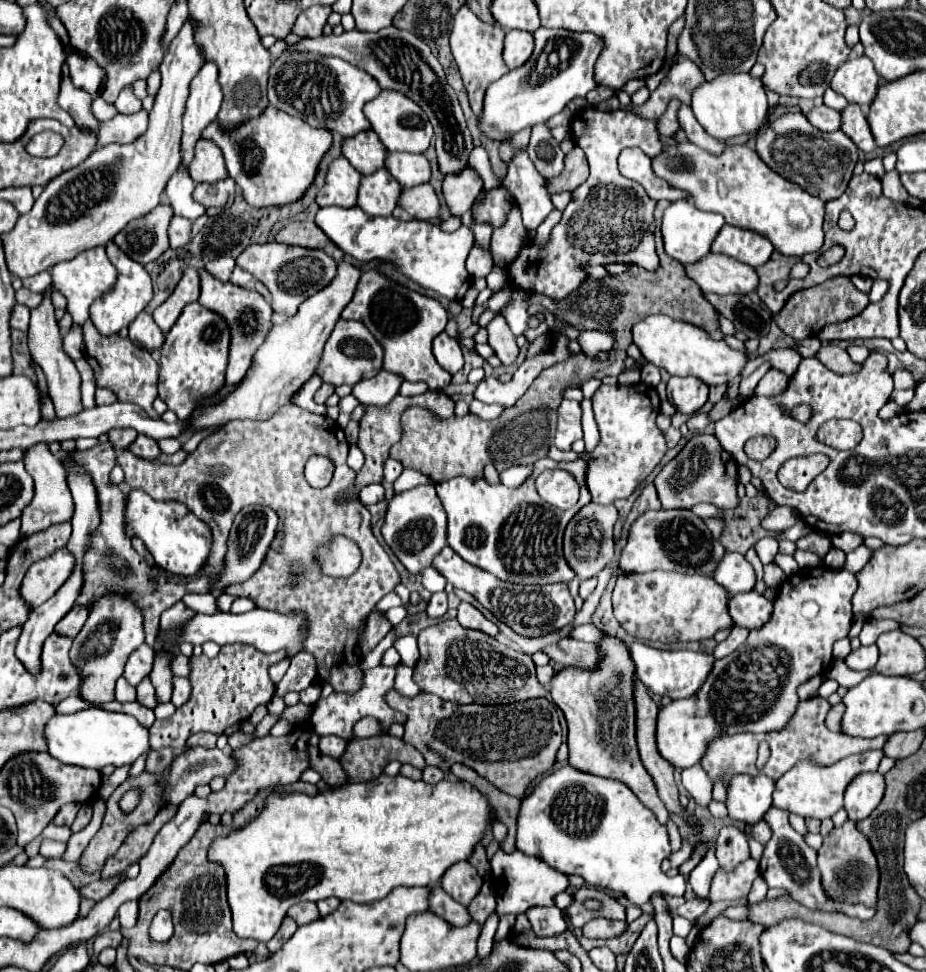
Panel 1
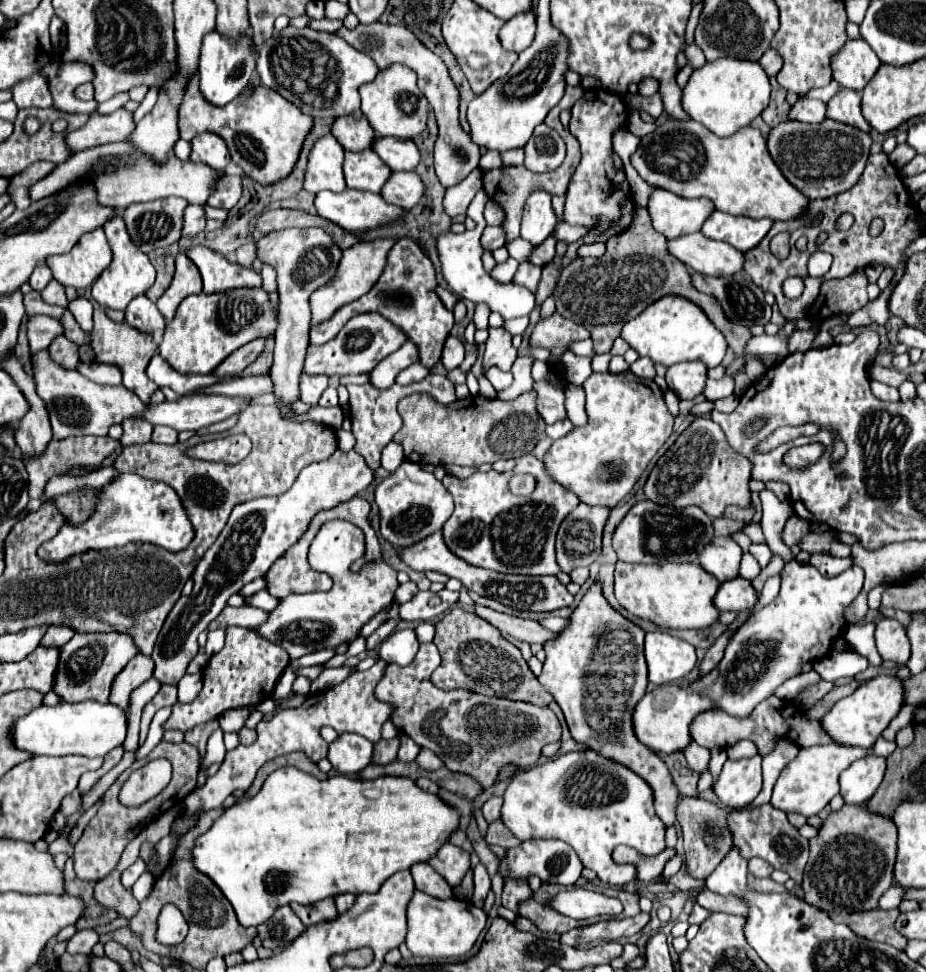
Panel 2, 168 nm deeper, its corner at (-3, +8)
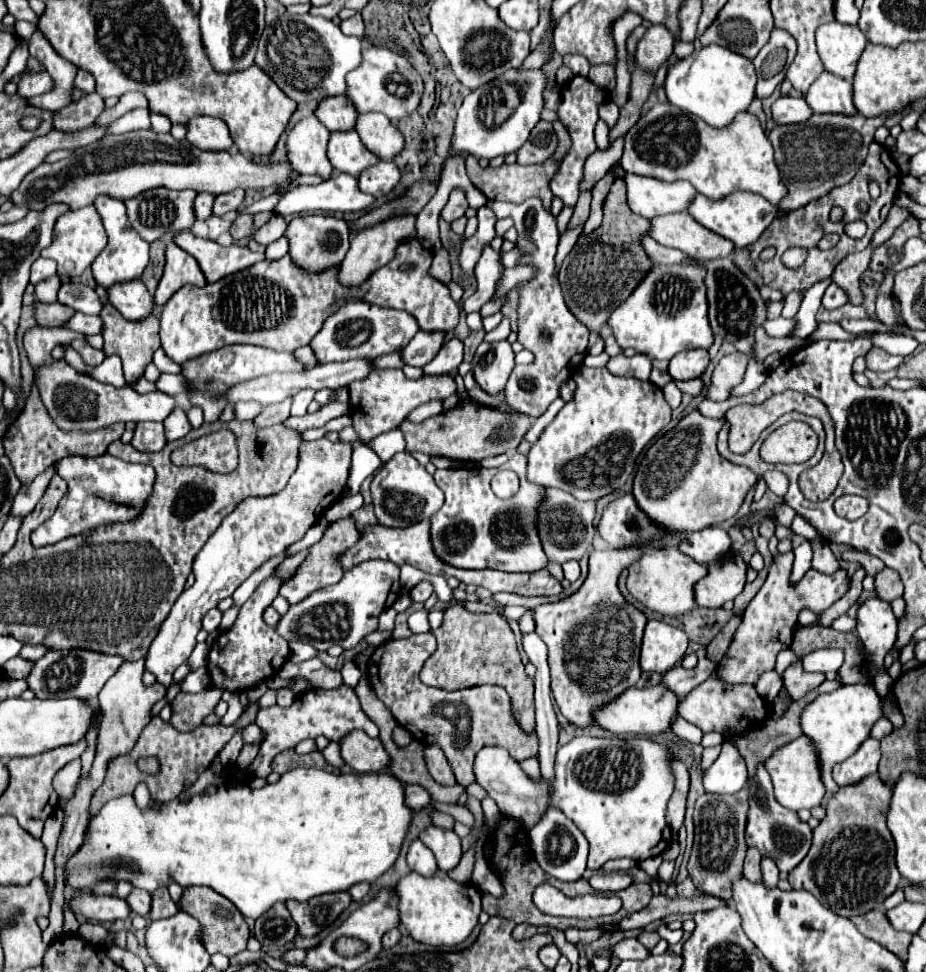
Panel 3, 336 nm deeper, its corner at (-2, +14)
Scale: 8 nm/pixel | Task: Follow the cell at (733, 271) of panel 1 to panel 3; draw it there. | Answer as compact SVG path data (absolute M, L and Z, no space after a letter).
M688 211L654 217L650 221L648 235L660 245L684 251L690 259L728 257L734 251L732 241L704 229L690 217Z

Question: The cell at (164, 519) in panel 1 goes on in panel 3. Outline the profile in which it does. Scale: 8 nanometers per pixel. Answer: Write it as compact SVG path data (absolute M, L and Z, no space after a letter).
M108 453L100 457L68 455L56 465L56 473L68 483L68 493L60 499L56 513L32 533L32 545L44 547L58 543L64 537L78 535L98 525L116 521L130 521L142 509L142 503L150 497L156 473L152 465L128 463Z

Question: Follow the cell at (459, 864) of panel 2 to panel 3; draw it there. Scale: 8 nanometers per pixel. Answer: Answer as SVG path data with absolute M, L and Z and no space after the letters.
M430 825L420 833L420 841L434 853L436 863L442 871L450 871L458 865L462 857L462 847L460 837L454 831Z

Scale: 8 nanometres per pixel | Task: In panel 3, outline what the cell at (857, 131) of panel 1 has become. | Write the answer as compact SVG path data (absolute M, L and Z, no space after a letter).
M828 71L820 73L820 77L812 83L806 103L814 113L856 113L852 103L852 83Z

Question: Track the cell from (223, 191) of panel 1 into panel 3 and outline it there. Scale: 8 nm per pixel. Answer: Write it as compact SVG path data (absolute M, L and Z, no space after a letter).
M236 189L232 193L224 193L224 195L218 195L216 201L214 201L214 215L222 217L230 211L238 211L244 203L244 191L242 189Z

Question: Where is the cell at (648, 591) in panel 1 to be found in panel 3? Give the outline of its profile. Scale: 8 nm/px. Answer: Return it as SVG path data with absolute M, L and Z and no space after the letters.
M656 549L656 553L646 553L628 569L628 591L648 609L664 615L682 615L696 605L694 583L704 575L706 567L692 561L678 549Z

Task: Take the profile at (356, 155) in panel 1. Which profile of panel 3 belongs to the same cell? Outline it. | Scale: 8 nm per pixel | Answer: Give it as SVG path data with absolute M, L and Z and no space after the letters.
M326 97L318 103L314 113L320 123L330 131L350 131L356 125L358 111L352 105L352 101L344 97Z

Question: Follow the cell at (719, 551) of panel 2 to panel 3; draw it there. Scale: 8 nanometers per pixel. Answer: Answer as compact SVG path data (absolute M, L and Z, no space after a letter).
M706 527L696 533L688 533L680 541L678 549L700 565L708 565L730 551L730 537L722 527Z

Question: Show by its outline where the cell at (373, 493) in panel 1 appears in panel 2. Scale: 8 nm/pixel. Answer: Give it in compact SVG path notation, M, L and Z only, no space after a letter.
M335 451L329 459L307 465L287 493L239 503L217 541L199 561L199 587L195 587L189 597L179 597L163 623L151 655L155 661L153 677L161 683L177 685L185 675L189 661L197 655L197 635L221 613L221 609L227 605L227 599L245 583L263 577L273 561L279 559L293 543L297 543L317 511L331 509L337 503L351 499L353 495L365 491L373 479L375 473L365 465L361 455L355 451Z

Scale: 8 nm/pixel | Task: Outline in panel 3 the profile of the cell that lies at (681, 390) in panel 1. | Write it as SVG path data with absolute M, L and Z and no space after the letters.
M690 349L672 357L668 365L668 373L676 381L688 381L700 377L710 363L710 355L704 349Z

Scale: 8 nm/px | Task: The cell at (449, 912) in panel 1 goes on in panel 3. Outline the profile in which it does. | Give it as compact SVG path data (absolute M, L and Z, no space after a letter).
M412 841L410 843L410 849L408 849L408 865L412 871L416 873L422 873L422 875L434 875L434 871L438 869L434 857L432 857L432 851L426 849L426 845L422 841Z

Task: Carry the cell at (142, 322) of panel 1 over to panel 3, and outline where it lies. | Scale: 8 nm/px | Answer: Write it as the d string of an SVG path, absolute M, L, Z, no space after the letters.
M140 279L112 285L112 289L108 289L108 301L130 321L140 321L148 317L154 307L154 299Z

